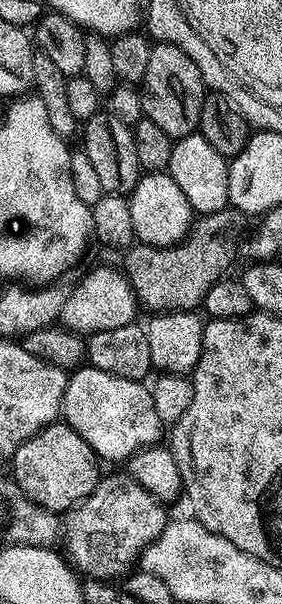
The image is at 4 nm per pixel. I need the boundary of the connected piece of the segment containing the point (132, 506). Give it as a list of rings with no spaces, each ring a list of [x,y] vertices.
[[[104,475],[95,490],[70,509],[66,517],[65,556],[71,568],[84,577],[108,582],[128,575],[139,553],[148,548],[168,524],[169,515],[163,508],[166,507],[160,500],[153,498],[149,490],[137,486],[127,475]]]

